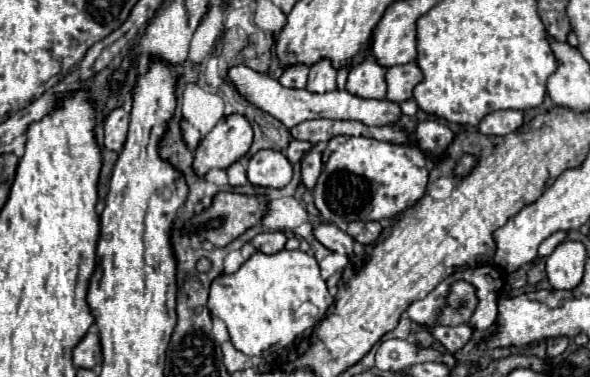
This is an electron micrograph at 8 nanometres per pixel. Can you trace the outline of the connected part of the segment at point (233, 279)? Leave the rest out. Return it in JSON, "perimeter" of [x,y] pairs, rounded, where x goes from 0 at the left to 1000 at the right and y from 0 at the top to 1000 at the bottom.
{"perimeter":[[[485,658],[468,674],[431,668],[400,721],[366,732],[356,753],[356,790],[353,790],[356,838],[373,844],[386,865],[397,923],[403,923],[417,944],[444,944],[454,923],[488,918],[505,886],[512,886],[515,875],[529,870],[539,849],[546,849],[559,806],[563,785],[556,780],[553,748],[542,732],[536,684],[512,663],[485,663]]]}

